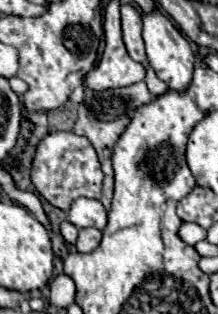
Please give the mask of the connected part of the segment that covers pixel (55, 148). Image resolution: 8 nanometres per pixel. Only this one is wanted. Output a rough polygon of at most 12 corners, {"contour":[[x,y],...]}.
{"contour":[[74,132],[48,134],[32,162],[42,198],[68,212],[100,198],[94,146]]}

